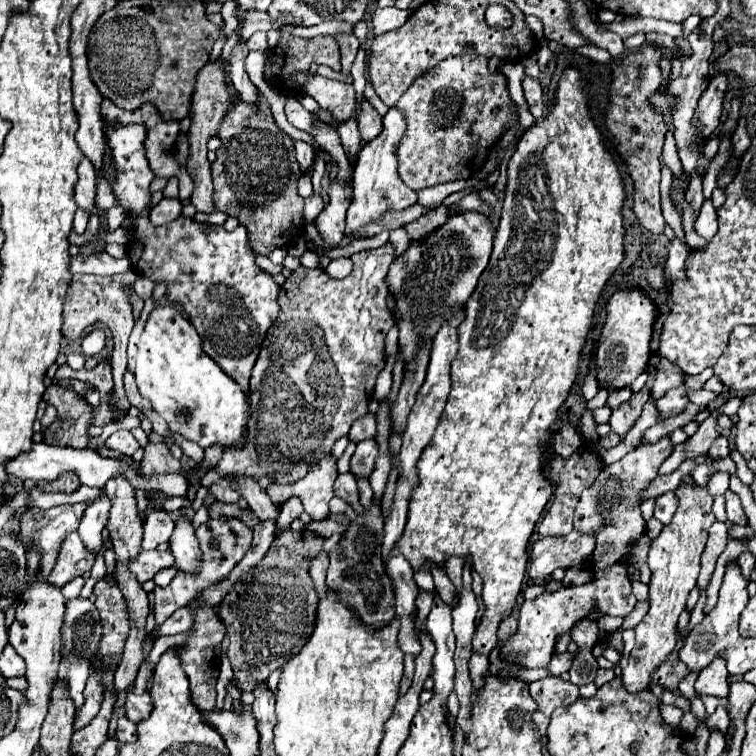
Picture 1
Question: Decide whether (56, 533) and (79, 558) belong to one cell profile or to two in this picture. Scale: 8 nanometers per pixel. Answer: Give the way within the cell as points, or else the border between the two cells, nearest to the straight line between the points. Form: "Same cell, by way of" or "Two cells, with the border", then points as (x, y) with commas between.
Two cells, with the border (48, 580), (56, 564), (62, 543), (64, 543), (66, 537), (71, 532), (77, 532)

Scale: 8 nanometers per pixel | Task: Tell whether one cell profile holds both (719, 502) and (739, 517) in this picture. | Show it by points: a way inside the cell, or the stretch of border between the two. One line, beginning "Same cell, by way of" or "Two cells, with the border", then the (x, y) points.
Two cells, with the border (724, 496), (726, 498), (726, 513), (728, 515), (728, 519), (735, 524)

